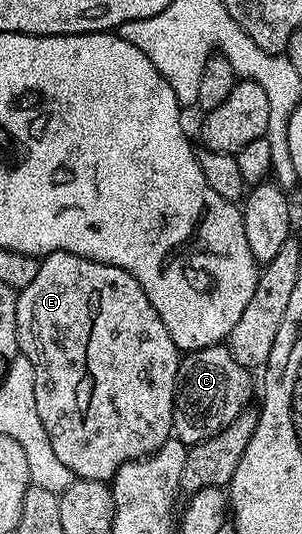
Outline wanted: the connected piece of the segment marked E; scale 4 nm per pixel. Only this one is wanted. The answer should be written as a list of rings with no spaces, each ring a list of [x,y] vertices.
[[[71,252],[45,253],[36,270],[36,278],[32,278],[32,282],[28,282],[28,286],[18,292],[16,334],[19,353],[28,357],[36,370],[36,410],[40,414],[40,422],[44,422],[44,430],[52,442],[52,450],[56,450],[56,458],[60,458],[60,462],[64,462],[64,466],[68,466],[77,479],[113,481],[120,466],[130,460],[150,455],[163,442],[171,439],[174,431],[174,392],[178,388],[180,353],[172,334],[168,334],[168,326],[164,326],[152,302],[148,302],[148,294],[144,294],[140,282],[136,282],[132,274],[128,274],[123,268]]]

